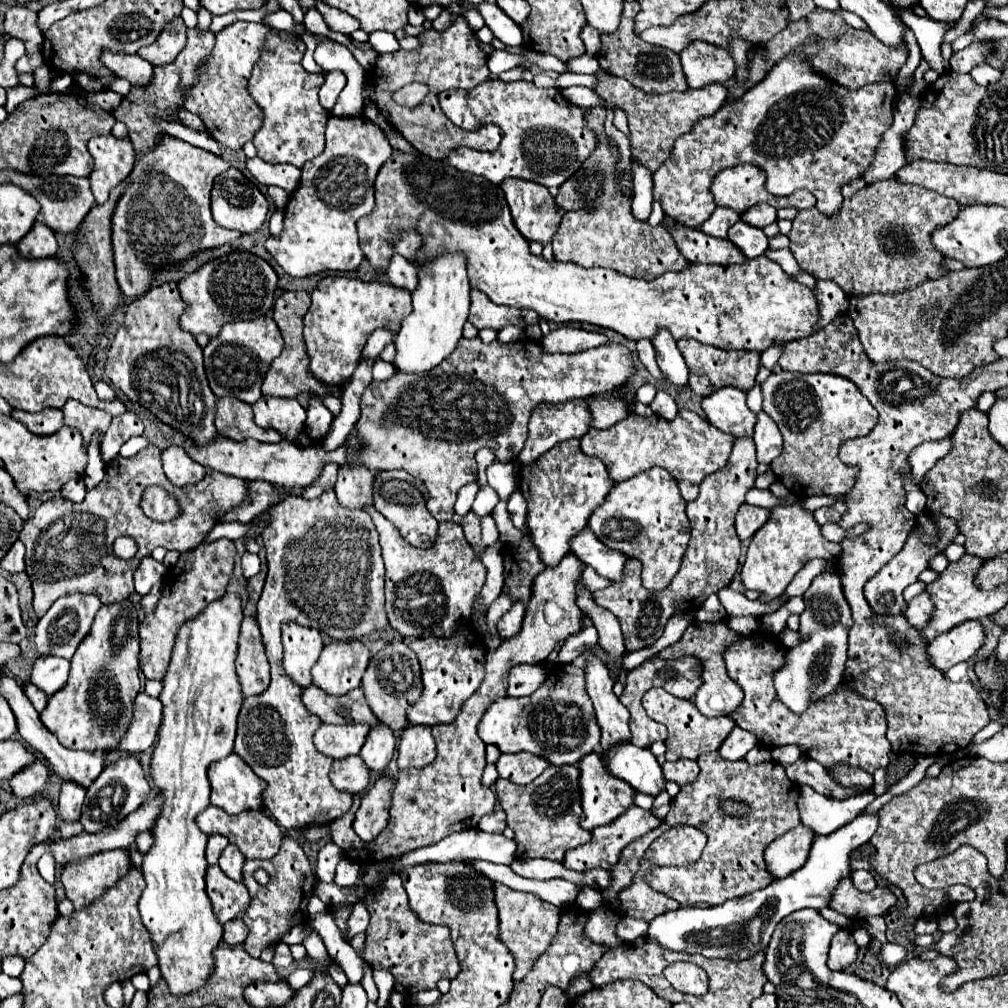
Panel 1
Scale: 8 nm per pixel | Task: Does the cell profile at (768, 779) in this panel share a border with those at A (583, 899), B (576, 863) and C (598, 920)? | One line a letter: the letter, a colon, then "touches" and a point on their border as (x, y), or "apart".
A: touches (602, 898)
B: touches (633, 841)
C: touches (608, 907)

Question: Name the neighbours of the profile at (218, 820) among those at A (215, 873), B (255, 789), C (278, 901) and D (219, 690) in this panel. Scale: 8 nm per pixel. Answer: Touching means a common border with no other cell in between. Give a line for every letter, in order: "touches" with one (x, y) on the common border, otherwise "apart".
A: apart
B: touches (235, 813)
C: touches (267, 858)
D: touches (198, 825)

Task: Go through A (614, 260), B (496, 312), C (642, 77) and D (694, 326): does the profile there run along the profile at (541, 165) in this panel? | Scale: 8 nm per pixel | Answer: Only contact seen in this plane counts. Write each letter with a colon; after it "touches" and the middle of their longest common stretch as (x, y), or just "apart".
A: touches (592, 150)
B: apart
C: apart
D: touches (471, 173)

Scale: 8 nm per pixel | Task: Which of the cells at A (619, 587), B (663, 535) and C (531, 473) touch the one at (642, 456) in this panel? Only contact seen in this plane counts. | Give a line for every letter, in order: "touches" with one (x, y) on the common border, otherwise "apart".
A: touches (713, 473)
B: touches (666, 471)
C: touches (598, 459)

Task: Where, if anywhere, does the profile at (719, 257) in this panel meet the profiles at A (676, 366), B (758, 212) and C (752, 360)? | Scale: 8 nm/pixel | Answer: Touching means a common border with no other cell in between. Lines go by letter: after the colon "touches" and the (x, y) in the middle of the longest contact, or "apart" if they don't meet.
A: apart
B: apart
C: apart

